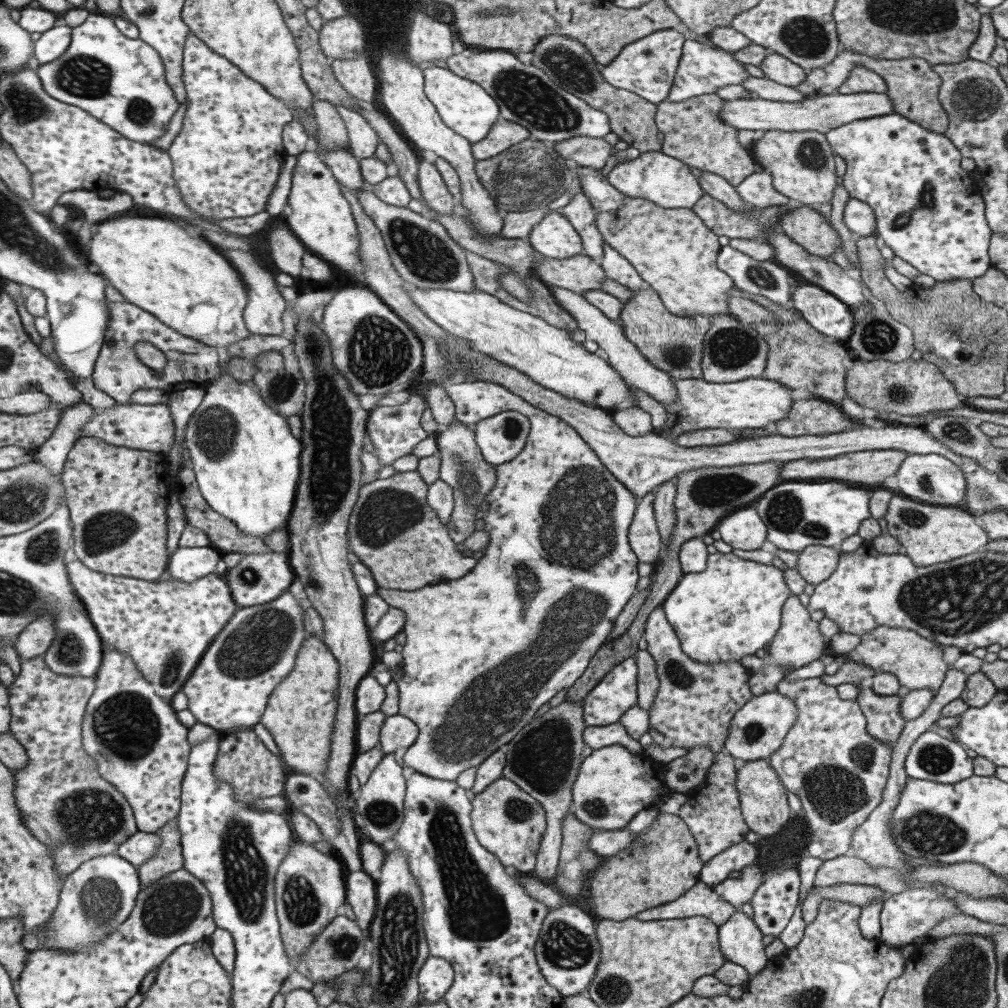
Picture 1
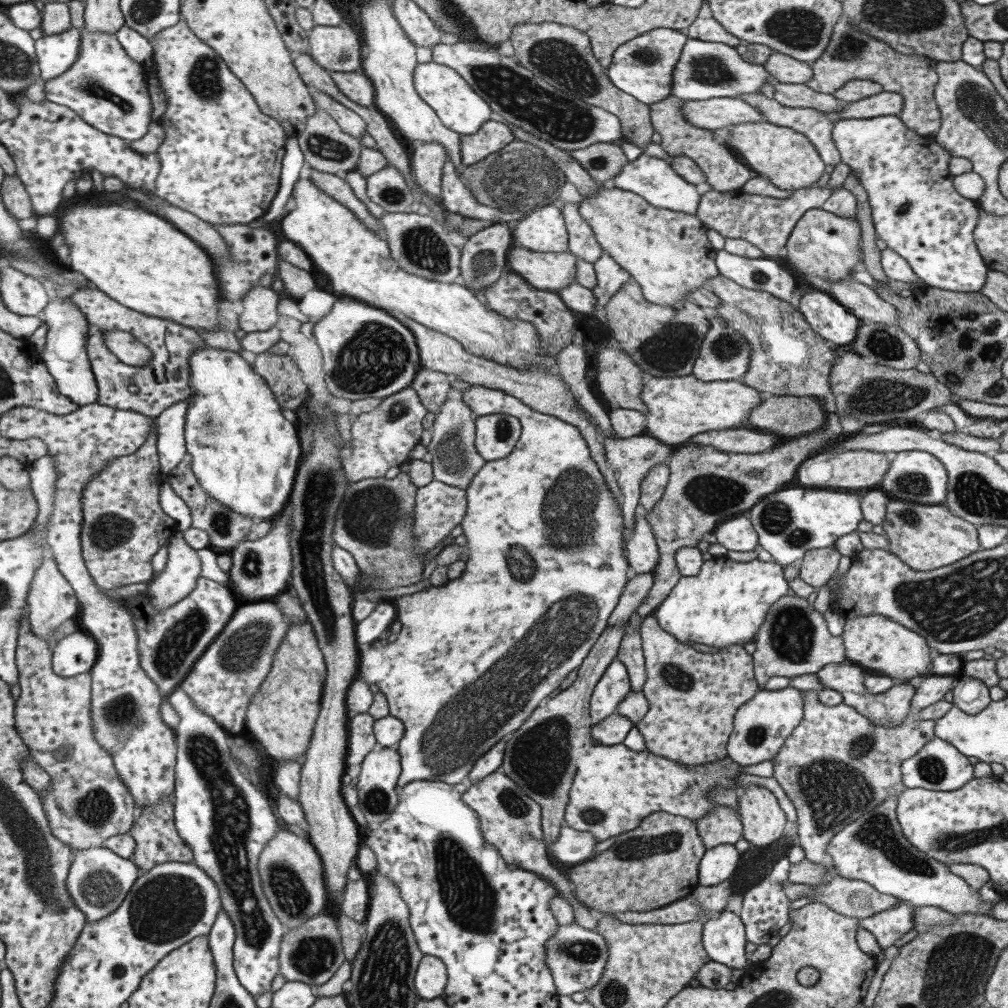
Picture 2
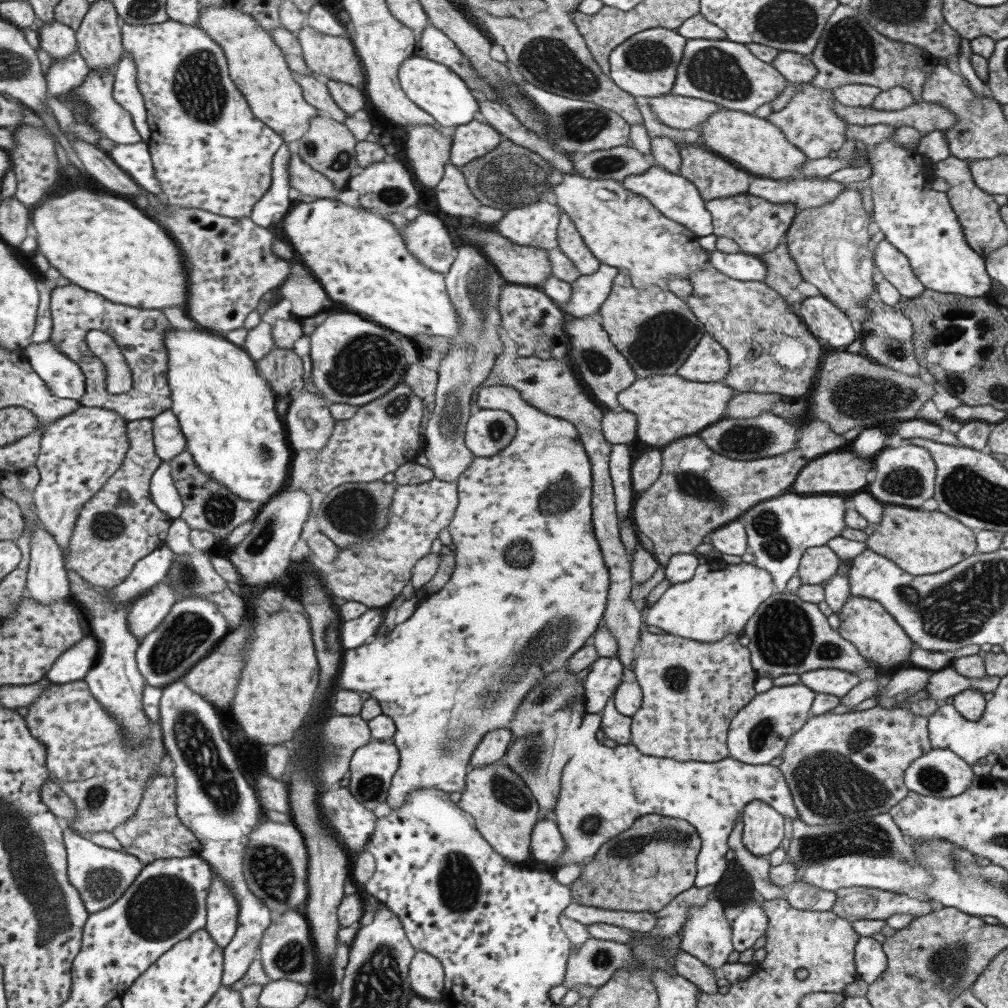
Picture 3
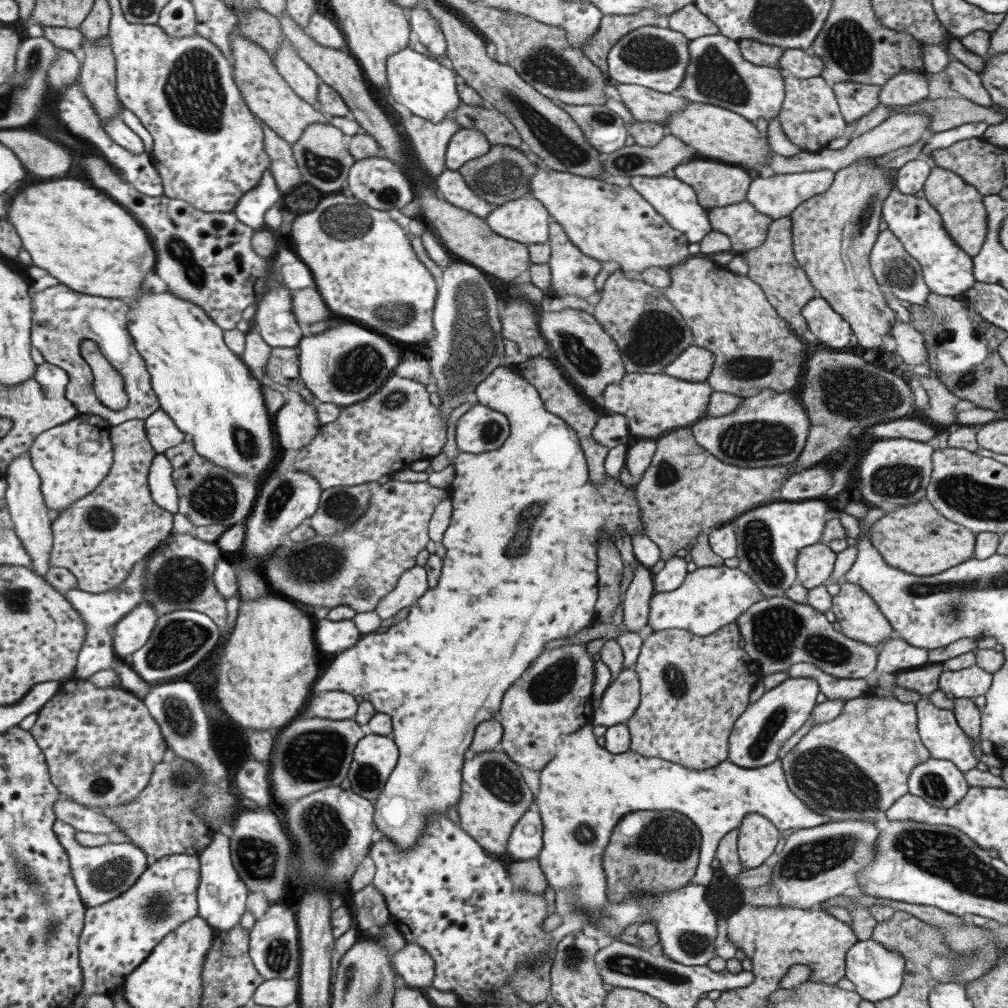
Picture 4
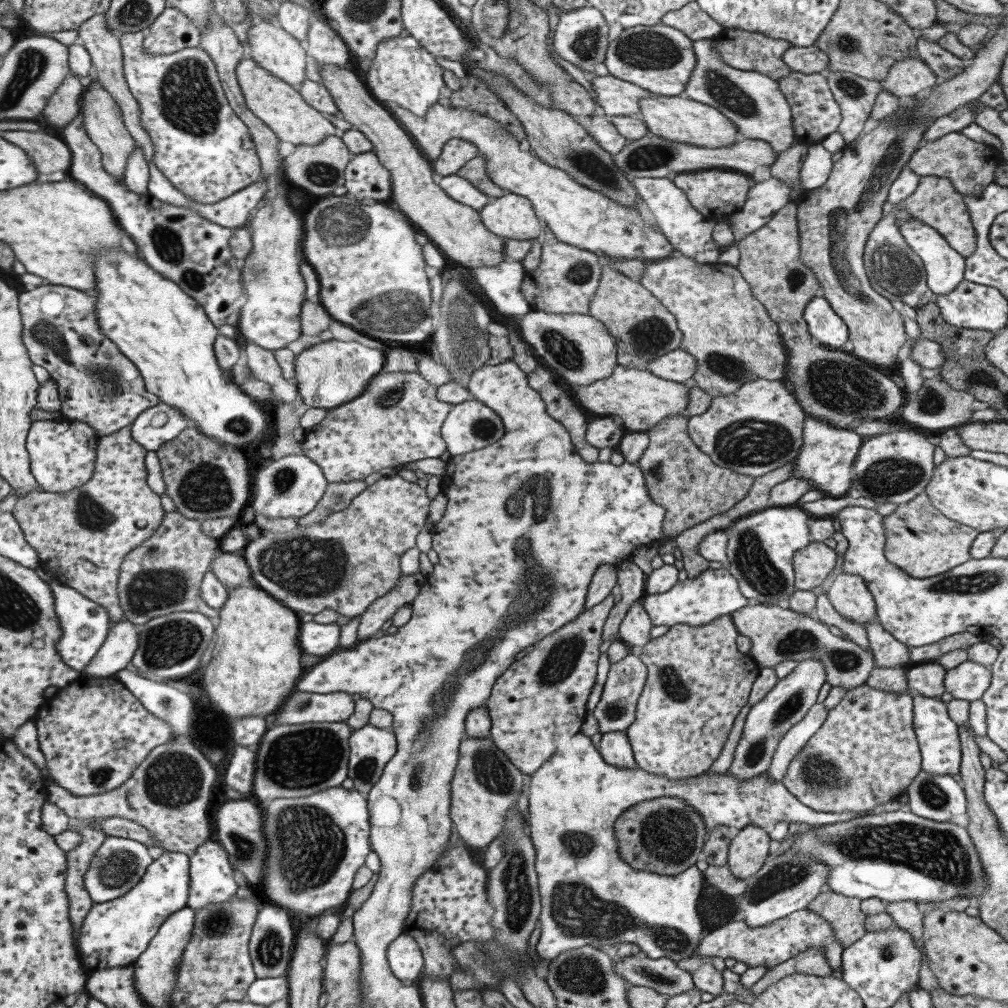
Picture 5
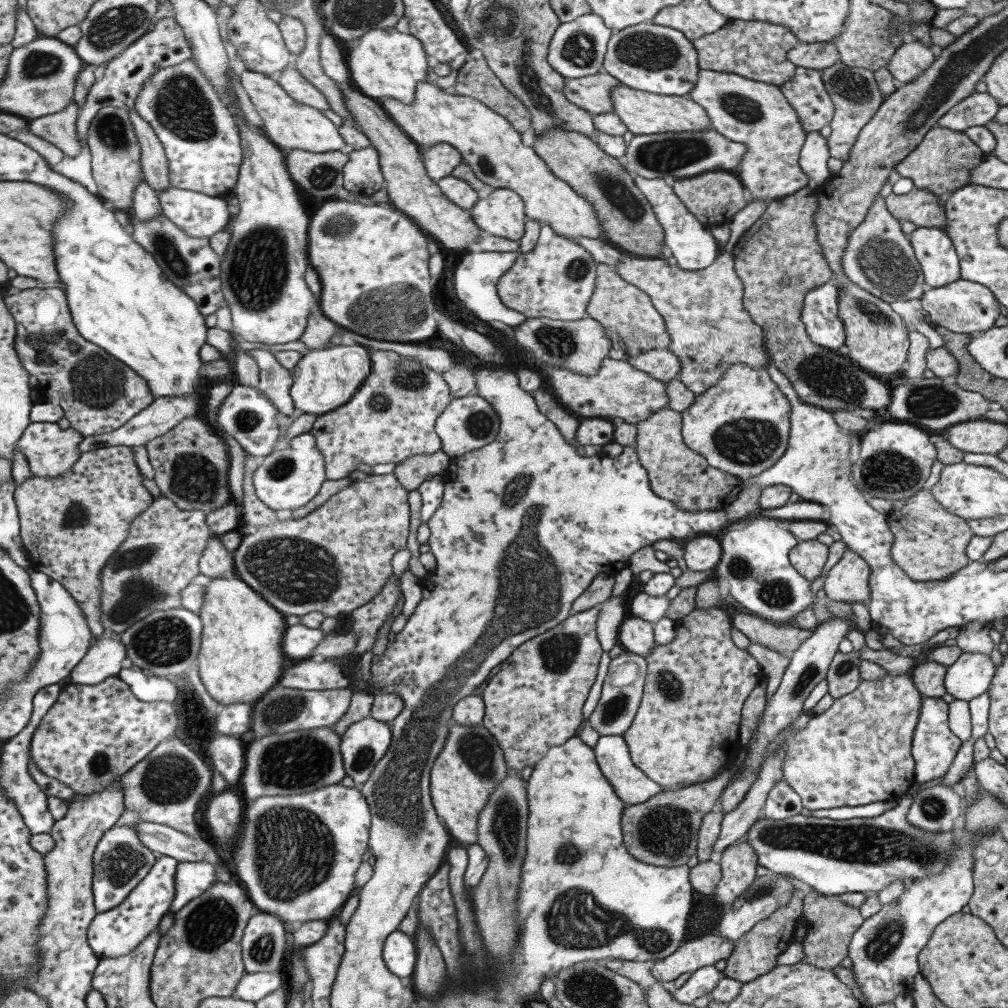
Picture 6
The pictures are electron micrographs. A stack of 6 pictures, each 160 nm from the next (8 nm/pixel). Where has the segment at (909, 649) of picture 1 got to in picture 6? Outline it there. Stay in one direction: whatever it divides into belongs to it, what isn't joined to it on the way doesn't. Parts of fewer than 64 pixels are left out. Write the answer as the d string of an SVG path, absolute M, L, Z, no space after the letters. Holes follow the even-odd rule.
M845 548L841 559L827 572L822 589L827 598L835 602L865 604L869 596L869 573L870 569L865 561Z

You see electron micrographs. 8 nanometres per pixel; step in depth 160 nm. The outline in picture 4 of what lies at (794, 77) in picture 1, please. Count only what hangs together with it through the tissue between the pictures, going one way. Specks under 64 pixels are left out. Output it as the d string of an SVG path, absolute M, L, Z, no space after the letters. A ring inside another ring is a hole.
M789 48L778 59L778 67L782 73L791 77L809 79L820 76L822 62L808 50Z

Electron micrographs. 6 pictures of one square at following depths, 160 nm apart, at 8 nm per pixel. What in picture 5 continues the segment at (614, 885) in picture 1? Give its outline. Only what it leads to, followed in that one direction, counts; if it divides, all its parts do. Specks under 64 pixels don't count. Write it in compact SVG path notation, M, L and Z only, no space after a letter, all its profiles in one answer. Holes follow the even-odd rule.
M662 796L624 810L614 822L614 839L620 859L637 871L675 876L693 866L701 856L706 826L680 798Z

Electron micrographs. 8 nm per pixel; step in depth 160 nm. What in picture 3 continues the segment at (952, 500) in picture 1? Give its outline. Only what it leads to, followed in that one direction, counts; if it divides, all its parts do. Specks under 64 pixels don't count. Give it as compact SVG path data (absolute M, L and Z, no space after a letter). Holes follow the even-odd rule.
M909 444L900 447L884 447L872 458L875 478L868 482L863 491L883 505L900 505L917 509L923 501L933 497L936 465L931 455L920 446Z

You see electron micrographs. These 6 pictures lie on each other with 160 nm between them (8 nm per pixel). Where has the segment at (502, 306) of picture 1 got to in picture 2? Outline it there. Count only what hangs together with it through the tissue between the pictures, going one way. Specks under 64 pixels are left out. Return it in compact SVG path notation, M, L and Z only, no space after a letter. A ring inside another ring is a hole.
M303 177L297 181L292 194L296 208L283 218L280 228L284 236L297 243L311 257L314 266L321 268L329 278L335 292L341 292L353 300L385 309L399 320L413 318L418 323L424 324L433 330L443 332L451 338L458 340L469 352L477 356L484 356L495 360L499 364L508 364L513 368L524 368L526 364L538 364L554 371L554 356L543 353L540 338L535 327L519 319L510 319L504 314L487 308L485 297L478 297L471 289L464 285L439 280L429 280L417 276L403 268L399 261L392 255L386 234L375 232L356 215L348 206L335 200L329 193L323 192L320 186L314 183L311 177Z

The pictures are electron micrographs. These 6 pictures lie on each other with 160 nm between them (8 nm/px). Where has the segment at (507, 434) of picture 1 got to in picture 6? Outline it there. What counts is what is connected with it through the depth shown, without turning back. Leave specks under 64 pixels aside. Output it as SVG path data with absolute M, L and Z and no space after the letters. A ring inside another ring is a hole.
M471 394L452 400L445 412L437 419L436 431L444 444L442 450L456 458L491 444L500 434L500 424L499 413L493 405L485 400L485 397Z

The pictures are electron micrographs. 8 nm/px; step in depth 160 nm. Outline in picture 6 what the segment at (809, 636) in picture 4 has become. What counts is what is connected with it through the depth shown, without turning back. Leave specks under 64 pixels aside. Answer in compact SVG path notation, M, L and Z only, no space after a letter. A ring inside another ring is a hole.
M738 613L731 618L731 626L737 629L741 634L743 634L750 642L755 644L760 644L764 646L769 651L773 650L775 652L785 652L785 650L797 650L799 645L804 641L799 638L801 632L807 632L809 630L801 630L797 628L794 624L769 624L767 620L761 620L762 618L751 613ZM854 650L845 654L837 651L833 655L824 679L827 681L827 692L834 700L855 690L859 684L860 659Z

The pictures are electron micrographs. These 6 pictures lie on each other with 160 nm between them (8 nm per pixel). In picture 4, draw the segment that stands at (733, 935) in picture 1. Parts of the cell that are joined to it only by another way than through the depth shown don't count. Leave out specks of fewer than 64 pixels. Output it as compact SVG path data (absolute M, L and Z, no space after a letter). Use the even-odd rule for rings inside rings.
M579 732L579 748L575 748L575 752L563 752L561 756L557 754L543 770L539 772L539 792L537 793L537 806L540 814L540 819L542 822L542 839L543 846L541 847L540 853L536 856L538 862L538 867L542 870L544 874L546 884L549 885L553 890L555 890L554 898L554 912L557 913L561 918L561 924L554 928L550 934L550 950L540 956L540 958L534 958L530 962L524 962L520 964L519 969L515 968L515 973L511 974L509 980L507 980L507 988L517 992L517 996L521 998L522 1001L527 1002L527 1004L537 1005L538 1003L543 1003L547 998L549 998L549 968L551 960L553 960L555 952L555 944L557 941L560 941L564 938L565 935L573 934L574 932L581 931L581 927L584 924L592 924L597 926L603 926L607 936L616 936L617 933L621 933L623 928L635 924L635 922L653 921L656 924L656 929L658 932L658 942L661 946L660 954L667 956L669 960L678 962L679 964L684 964L685 966L699 966L705 965L711 958L716 956L716 949L713 947L713 941L715 940L715 921L717 919L728 918L731 914L736 912L740 907L744 906L742 903L742 888L735 883L729 876L723 874L721 868L717 867L713 870L710 866L711 860L715 856L715 851L718 845L719 840L727 834L730 830L737 829L740 825L741 819L748 815L749 813L757 813L762 817L765 817L767 820L770 820L773 823L773 826L778 830L787 830L787 828L793 829L804 829L811 828L823 823L828 823L830 818L825 818L816 812L813 812L811 808L807 808L801 800L799 800L789 789L785 782L785 777L783 775L783 770L780 764L780 759L775 759L772 763L767 764L766 766L759 768L739 768L735 764L725 760L721 761L720 764L713 766L712 768L705 768L702 770L687 770L687 768L681 768L677 764L671 764L669 761L638 755L636 752L631 750L625 751L622 753L611 754L608 750L605 750L602 746L597 745L595 741L595 736L593 732ZM645 810L674 810L675 812L679 811L682 815L685 815L688 819L694 822L694 825L700 832L700 842L699 842L699 852L697 854L697 866L695 867L695 872L691 877L691 880L681 888L677 890L667 890L662 892L662 894L648 894L648 892L628 892L622 900L618 902L612 902L612 900L606 899L606 878L603 872L603 867L601 866L601 859L603 851L607 846L609 837L611 836L613 827L620 822L620 818L627 813L635 811L645 811Z

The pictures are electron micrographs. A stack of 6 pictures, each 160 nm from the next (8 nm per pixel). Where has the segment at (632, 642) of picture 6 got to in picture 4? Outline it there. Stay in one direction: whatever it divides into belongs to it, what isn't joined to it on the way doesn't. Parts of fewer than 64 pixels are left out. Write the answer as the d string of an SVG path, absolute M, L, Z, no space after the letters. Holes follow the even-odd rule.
M638 563L629 584L622 589L622 623L627 632L638 633L647 626L648 604L655 593L652 577L650 570Z

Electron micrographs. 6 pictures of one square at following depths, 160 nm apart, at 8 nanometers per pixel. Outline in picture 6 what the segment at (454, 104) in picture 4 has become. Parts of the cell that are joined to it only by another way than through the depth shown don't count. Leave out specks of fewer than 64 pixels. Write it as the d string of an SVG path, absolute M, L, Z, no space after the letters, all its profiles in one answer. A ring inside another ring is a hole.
M395 28L371 30L357 42L349 44L346 52L352 81L362 93L375 99L394 98L405 104L415 102L417 88L421 83L427 83L429 65L434 63L419 38L411 33L397 32Z

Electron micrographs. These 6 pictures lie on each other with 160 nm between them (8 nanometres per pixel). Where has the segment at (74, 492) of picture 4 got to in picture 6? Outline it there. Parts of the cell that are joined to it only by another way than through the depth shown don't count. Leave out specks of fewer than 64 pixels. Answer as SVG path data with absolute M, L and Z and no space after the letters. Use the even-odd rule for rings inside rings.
M32 422L18 443L18 450L25 456L32 475L48 478L64 475L77 464L82 457L80 446L83 441L82 432L76 431L72 426L63 429L57 423Z

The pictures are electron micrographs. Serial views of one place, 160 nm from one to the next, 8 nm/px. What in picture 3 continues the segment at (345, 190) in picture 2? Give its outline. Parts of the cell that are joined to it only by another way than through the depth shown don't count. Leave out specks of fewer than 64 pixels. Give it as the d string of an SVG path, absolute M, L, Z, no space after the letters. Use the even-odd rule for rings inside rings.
M296 149L291 150L290 177L292 188L317 199L339 198L344 191L337 188L337 185L324 174L304 162Z

